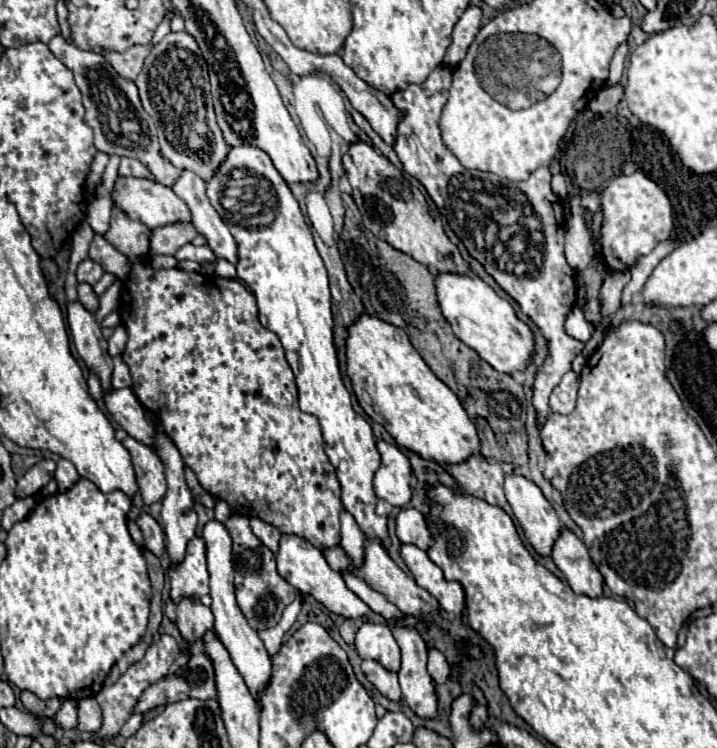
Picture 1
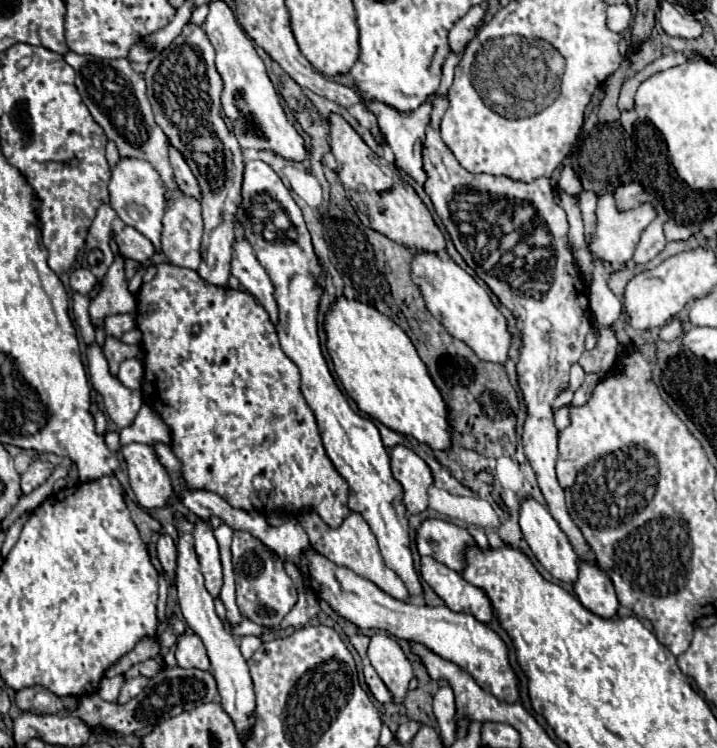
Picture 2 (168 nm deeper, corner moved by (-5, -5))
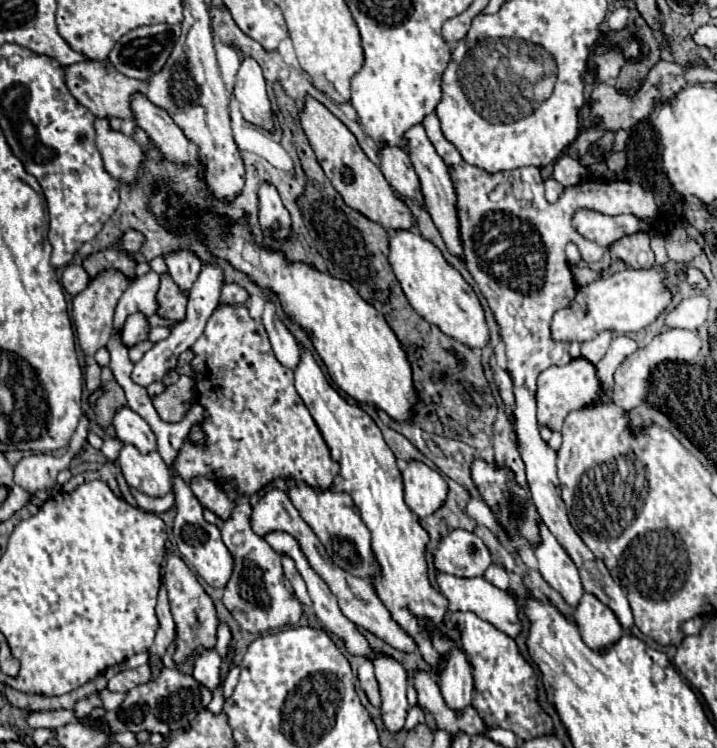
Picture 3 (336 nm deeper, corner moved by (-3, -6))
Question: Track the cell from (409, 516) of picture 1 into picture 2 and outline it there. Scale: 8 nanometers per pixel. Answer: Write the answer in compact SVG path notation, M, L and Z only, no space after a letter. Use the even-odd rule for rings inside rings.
M427 519L417 529L419 555L429 555L457 573L465 569L467 547L477 547L473 535L449 521Z

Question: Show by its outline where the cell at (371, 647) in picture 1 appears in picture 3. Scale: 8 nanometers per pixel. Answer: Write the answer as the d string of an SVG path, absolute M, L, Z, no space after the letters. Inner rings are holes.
M377 656L373 658L375 676L381 688L381 712L383 722L391 732L397 732L405 724L405 716L409 710L407 704L407 672L405 668L391 656Z

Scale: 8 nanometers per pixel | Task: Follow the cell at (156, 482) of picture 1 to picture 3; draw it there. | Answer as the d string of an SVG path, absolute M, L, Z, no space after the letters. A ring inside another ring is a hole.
M125 444L119 464L127 484L147 496L165 496L171 490L171 474L157 452L141 454L133 444Z

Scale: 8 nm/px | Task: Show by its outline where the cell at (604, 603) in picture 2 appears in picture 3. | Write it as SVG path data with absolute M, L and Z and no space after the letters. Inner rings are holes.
M583 594L575 610L575 622L581 630L583 642L593 650L607 648L623 636L623 626L613 610L609 610L599 598L593 598L593 594Z

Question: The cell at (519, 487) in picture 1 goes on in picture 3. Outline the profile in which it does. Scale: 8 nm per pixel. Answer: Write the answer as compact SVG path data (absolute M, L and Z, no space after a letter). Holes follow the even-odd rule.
M539 522L539 532L541 532L541 542L535 546L535 556L539 560L541 576L571 606L577 606L583 596L583 586L577 574L577 566L573 566L569 554L565 554L563 546L555 540L555 536L543 522Z

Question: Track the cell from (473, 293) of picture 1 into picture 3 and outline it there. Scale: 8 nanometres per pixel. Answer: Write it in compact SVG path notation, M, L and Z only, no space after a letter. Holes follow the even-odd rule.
M395 230L389 240L389 262L409 304L419 316L469 348L485 348L489 344L489 328L477 294L465 282L465 278L443 258L437 246L415 232Z

